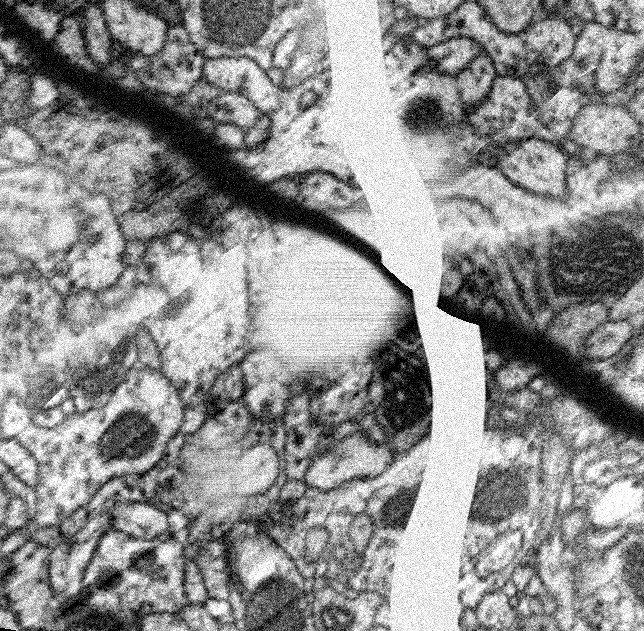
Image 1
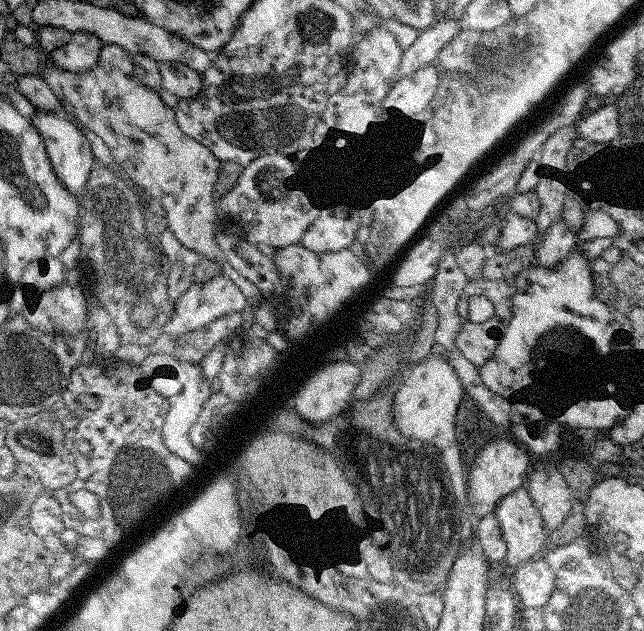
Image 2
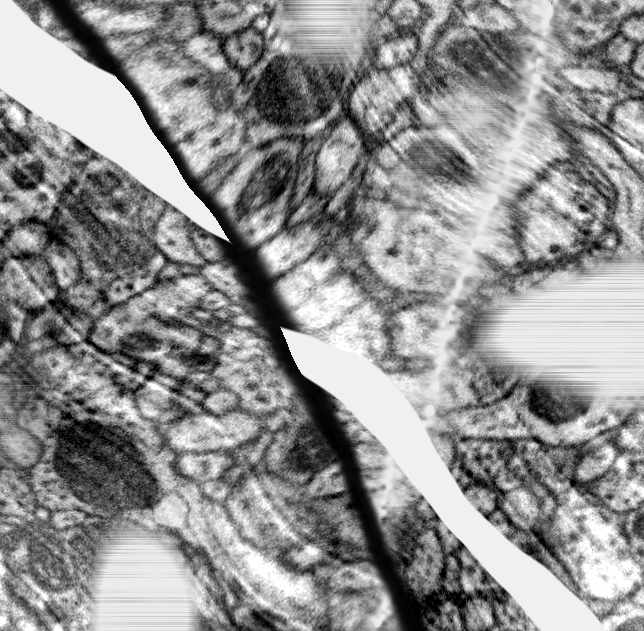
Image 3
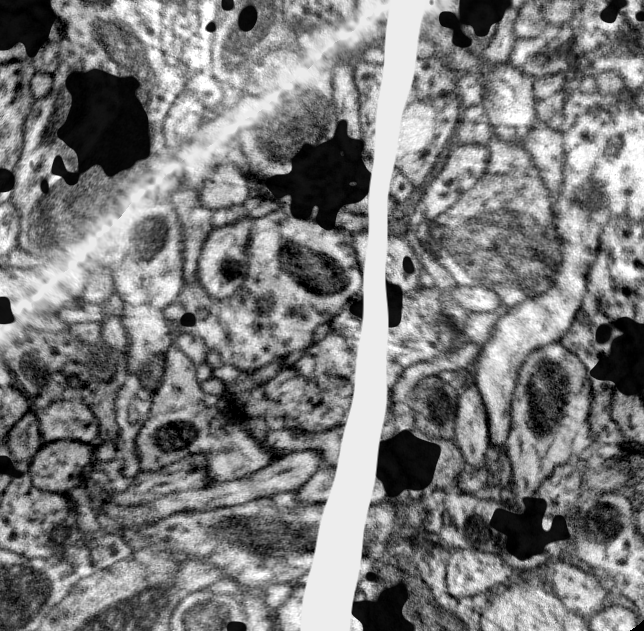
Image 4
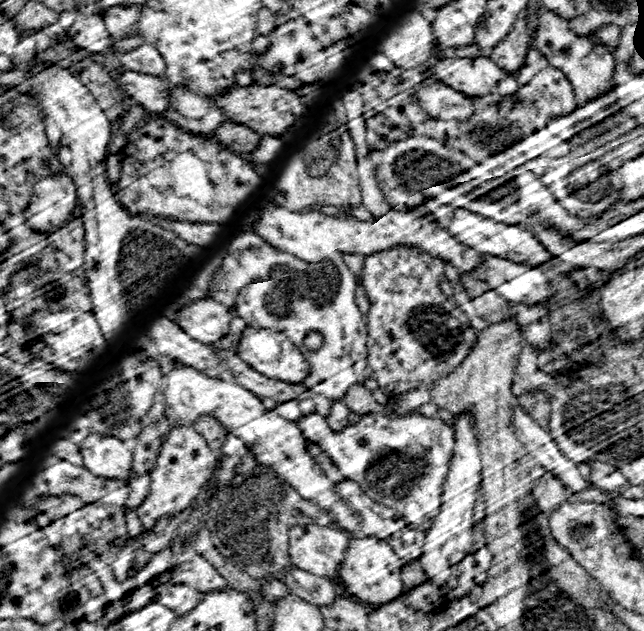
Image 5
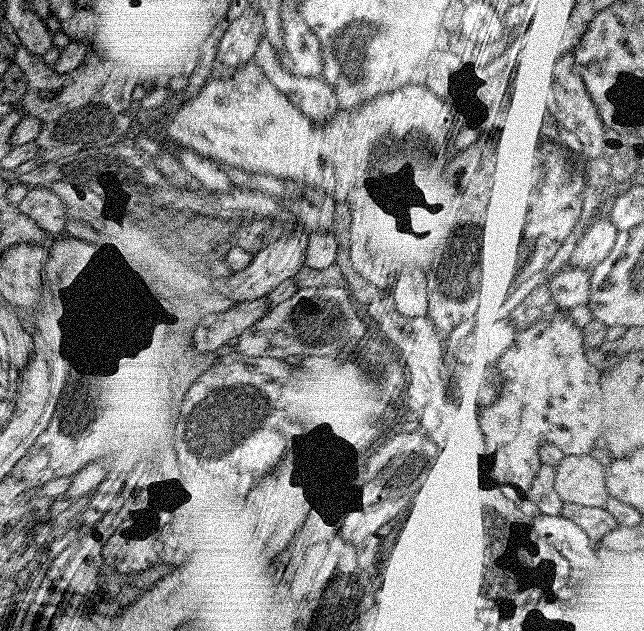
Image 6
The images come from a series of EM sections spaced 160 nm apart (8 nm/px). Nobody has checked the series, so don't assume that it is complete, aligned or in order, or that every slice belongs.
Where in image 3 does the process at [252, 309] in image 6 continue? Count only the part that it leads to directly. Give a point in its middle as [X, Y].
[282, 254]

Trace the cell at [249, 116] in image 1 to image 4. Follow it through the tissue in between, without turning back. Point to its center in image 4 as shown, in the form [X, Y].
[545, 143]

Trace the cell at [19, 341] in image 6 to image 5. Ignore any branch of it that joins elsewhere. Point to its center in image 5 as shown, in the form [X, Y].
[450, 536]

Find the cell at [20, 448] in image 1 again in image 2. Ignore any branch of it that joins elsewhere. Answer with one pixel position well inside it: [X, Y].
[83, 52]

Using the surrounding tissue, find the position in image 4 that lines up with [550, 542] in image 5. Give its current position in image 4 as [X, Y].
[177, 599]

